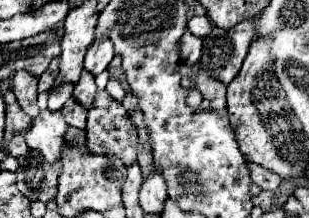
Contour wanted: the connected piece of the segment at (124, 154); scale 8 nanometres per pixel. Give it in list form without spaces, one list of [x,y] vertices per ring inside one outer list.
[[[99,90],[95,96],[95,102],[89,110],[89,116],[87,116],[87,150],[89,150],[89,154],[117,156],[123,160],[125,166],[131,166],[137,158],[137,146],[139,146],[137,126],[129,118],[123,104],[113,100],[107,94],[107,90]]]

